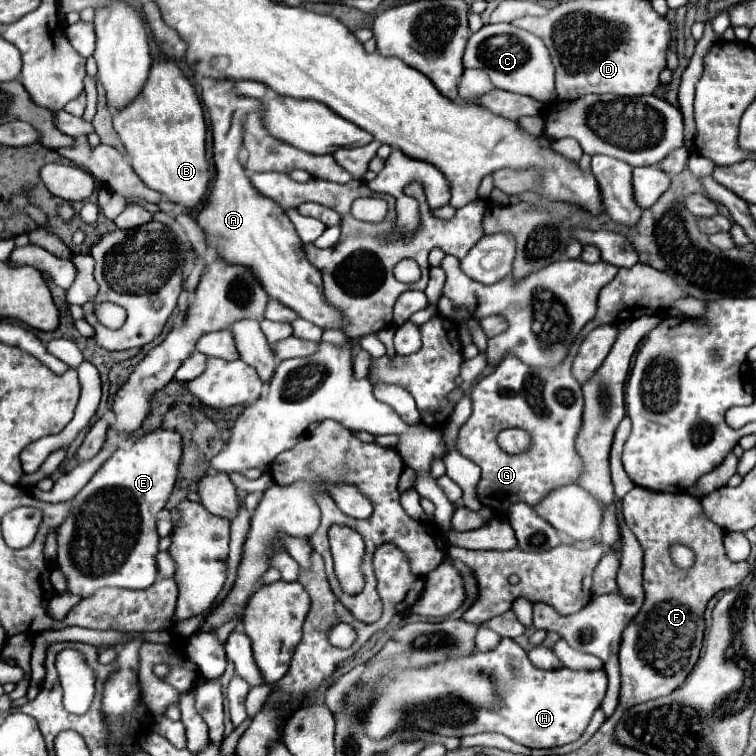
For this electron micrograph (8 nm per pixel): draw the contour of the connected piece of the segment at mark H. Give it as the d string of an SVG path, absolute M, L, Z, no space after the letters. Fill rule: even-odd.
M502 639L492 651L474 649L472 655L466 655L466 659L448 659L444 663L432 663L432 667L416 667L416 671L396 675L392 683L374 685L374 693L362 721L366 725L366 735L374 741L380 741L398 727L404 727L460 739L466 735L494 731L532 749L558 747L576 741L586 731L594 711L600 707L606 695L606 683L604 671L538 669L530 663L526 651L514 643L514 639Z

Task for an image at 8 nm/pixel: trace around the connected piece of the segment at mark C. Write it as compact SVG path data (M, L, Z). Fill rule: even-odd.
M510 23L484 25L480 31L472 33L464 53L466 69L484 69L492 79L494 87L534 97L538 101L554 101L558 95L554 91L554 65L550 61L548 49L540 37L530 31L518 29Z

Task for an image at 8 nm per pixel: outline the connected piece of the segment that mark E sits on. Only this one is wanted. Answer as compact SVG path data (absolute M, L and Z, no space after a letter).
M168 429L146 433L134 439L128 449L116 449L96 471L90 483L86 483L72 499L72 513L58 529L56 559L70 593L88 597L104 585L146 589L156 581L156 555L160 539L156 533L156 519L172 495L180 455L180 433Z

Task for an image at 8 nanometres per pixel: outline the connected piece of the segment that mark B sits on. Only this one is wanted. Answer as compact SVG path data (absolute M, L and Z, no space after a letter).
M156 57L144 89L128 107L114 113L114 129L124 143L136 175L154 191L182 207L196 207L208 193L208 161L206 161L206 123L200 99L184 71L168 57Z

